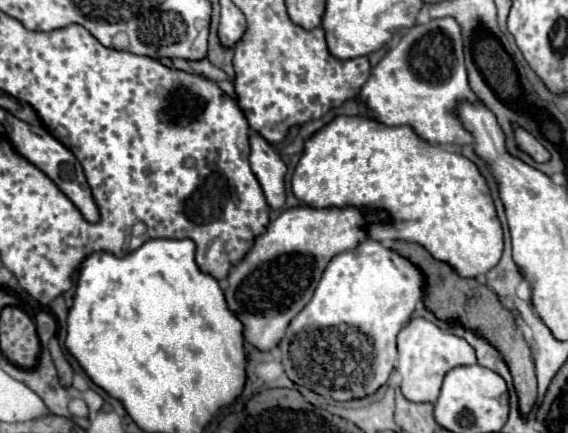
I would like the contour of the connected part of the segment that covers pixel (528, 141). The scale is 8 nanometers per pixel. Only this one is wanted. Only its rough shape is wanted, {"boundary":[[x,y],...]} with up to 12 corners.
{"boundary":[[513,125],[513,139],[537,163],[551,161],[551,153],[529,129]]}

